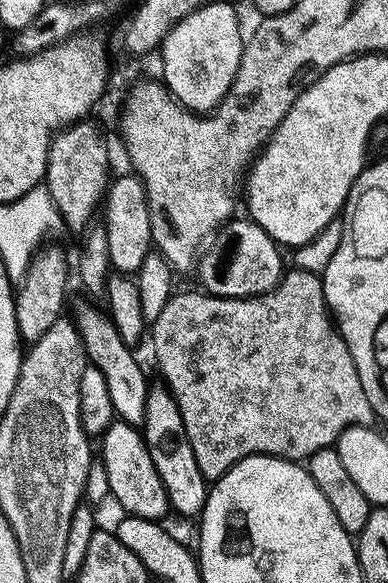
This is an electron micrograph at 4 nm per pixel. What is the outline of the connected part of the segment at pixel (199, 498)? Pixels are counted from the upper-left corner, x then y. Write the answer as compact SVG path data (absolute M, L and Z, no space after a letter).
M156 385L151 388L148 397L148 407L145 409L145 425L142 428L143 439L152 454L153 464L160 474L161 483L169 493L171 510L184 517L199 518L206 507L209 495L209 484L200 473L200 465L196 462L187 429L176 405L174 395L169 388Z

